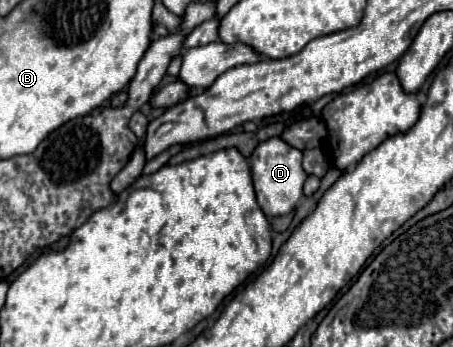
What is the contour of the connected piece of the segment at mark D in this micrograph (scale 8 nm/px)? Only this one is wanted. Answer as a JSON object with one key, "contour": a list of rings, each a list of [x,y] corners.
{"contour":[[[270,138],[254,150],[250,164],[252,164],[252,180],[254,180],[256,198],[258,198],[260,208],[264,210],[264,214],[268,218],[290,214],[302,198],[302,186],[308,176],[302,168],[302,152],[292,148],[290,144],[286,144],[280,138]]]}

